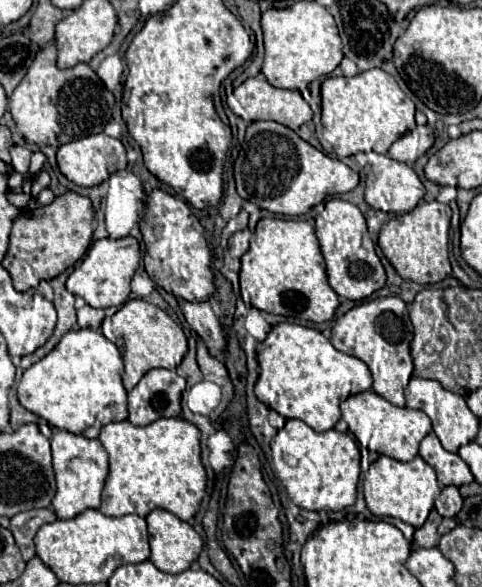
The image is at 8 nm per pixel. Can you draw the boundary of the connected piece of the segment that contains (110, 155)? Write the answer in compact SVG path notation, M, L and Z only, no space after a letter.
M105 133L89 135L89 137L75 139L71 143L61 145L57 151L57 163L59 163L61 173L79 187L95 187L95 185L107 181L109 175L113 175L115 171L119 171L127 165L123 143L119 139L105 135Z

